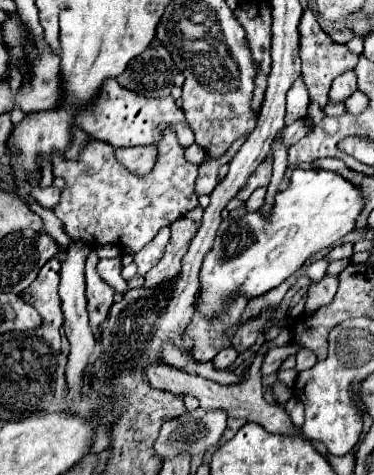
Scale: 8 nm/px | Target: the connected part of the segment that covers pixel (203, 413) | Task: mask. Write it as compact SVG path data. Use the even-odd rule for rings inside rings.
M201 407L197 411L187 411L179 419L167 421L161 427L161 433L155 441L155 453L163 459L171 459L181 451L189 451L191 455L205 453L211 445L217 445L217 441L221 439L223 431L225 431L225 423L227 423L225 411L207 411L207 409L201 409Z

